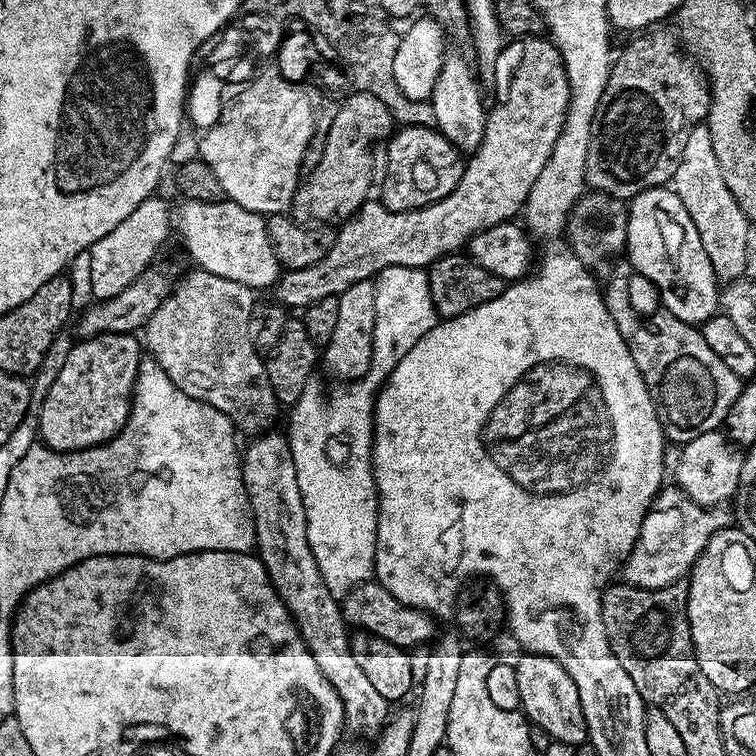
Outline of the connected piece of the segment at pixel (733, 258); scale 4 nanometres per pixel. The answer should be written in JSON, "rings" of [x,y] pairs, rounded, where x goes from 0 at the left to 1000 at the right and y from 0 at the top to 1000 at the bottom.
{"rings":[[[934,167],[921,168],[913,183],[907,183],[905,210],[894,221],[892,253],[897,262],[902,262],[902,272],[907,272],[918,294],[929,331],[934,331],[934,341],[939,341],[948,366],[958,373],[980,369],[985,364],[984,353],[989,349],[992,292],[984,287],[971,257],[955,235],[955,225],[950,220],[950,209],[944,209],[944,193],[939,188],[939,172]]]}

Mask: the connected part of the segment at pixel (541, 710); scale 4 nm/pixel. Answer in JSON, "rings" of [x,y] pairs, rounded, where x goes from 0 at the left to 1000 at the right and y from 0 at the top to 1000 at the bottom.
{"rings":[[[693,865],[689,869],[688,874],[681,874],[680,882],[685,897],[688,937],[694,948],[731,980],[758,987],[774,983],[778,979],[778,962],[770,944],[770,923],[765,923],[765,907],[759,907],[759,897],[754,897],[743,880],[726,868]]]}

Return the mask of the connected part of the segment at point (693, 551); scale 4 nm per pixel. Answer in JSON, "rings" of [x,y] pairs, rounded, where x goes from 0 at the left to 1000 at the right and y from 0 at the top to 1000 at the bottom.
{"rings":[[[880,642],[851,687],[840,722],[823,747],[824,769],[847,779],[876,779],[901,769],[914,755],[943,706],[964,697],[967,690],[964,673],[960,676],[955,669],[933,672],[911,660],[898,642]]]}

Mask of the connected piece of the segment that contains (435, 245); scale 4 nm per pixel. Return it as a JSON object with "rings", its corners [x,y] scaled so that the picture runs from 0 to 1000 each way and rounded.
{"rings":[[[693,50],[687,56],[672,57],[665,60],[665,73],[688,74],[688,81],[684,82],[683,91],[677,95],[677,107],[672,111],[667,149],[652,169],[649,165],[648,177],[642,179],[634,196],[618,208],[606,246],[601,246],[601,251],[586,259],[582,266],[534,282],[513,278],[501,263],[483,265],[474,279],[467,280],[451,295],[455,298],[443,308],[440,325],[429,341],[415,347],[414,352],[381,357],[372,364],[362,381],[366,392],[364,396],[372,403],[382,409],[401,410],[426,394],[448,393],[463,378],[476,372],[492,370],[521,349],[533,354],[565,356],[575,344],[607,335],[639,302],[655,296],[671,296],[689,284],[693,270],[698,266],[698,254],[706,246],[706,241],[712,241],[712,230],[717,230],[746,173],[746,159],[753,151],[753,138],[757,134],[757,112],[746,91],[746,79],[741,74],[741,67],[735,65],[729,52]]]}

